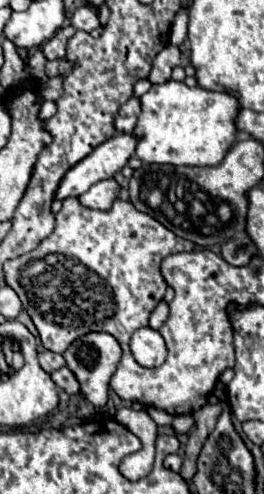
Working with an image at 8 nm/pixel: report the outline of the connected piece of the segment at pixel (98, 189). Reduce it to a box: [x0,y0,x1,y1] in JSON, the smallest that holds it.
[79,179,117,209]

